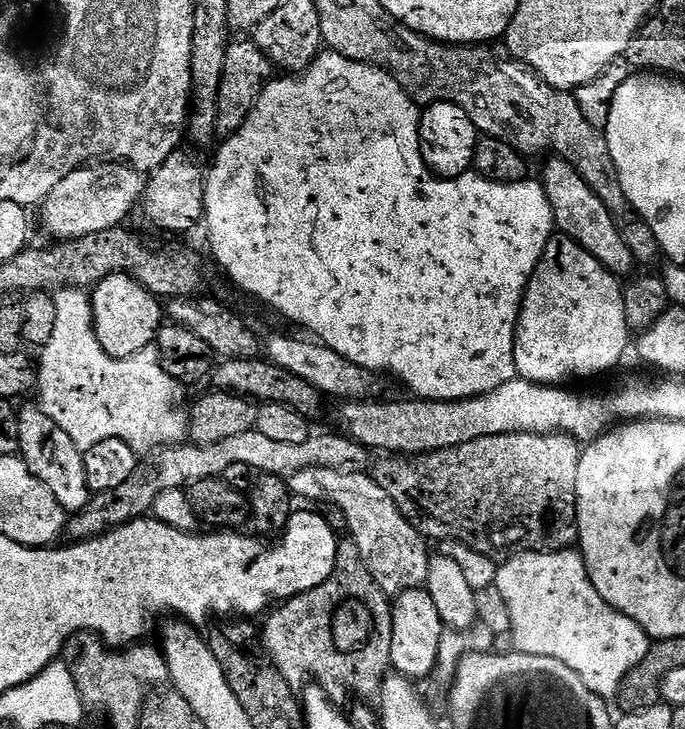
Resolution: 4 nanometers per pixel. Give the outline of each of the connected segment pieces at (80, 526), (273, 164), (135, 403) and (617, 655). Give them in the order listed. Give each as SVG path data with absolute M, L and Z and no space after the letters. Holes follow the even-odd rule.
M253 430L233 434L231 438L213 444L183 442L184 444L172 444L169 448L160 448L153 456L148 456L145 460L143 457L137 463L134 474L130 474L130 478L122 482L122 486L116 487L112 492L95 493L88 503L67 521L67 539L72 542L91 540L93 536L102 536L111 532L113 528L121 528L132 520L139 520L151 509L158 494L166 494L166 490L179 488L186 490L194 482L223 477L229 466L246 466L256 474L285 478L293 476L295 472L301 472L304 468L367 473L370 468L369 449L349 440L343 434L333 432L324 432L321 436L310 434L306 442L287 443L274 442Z
M331 50L321 51L320 55L313 60L312 65L305 70L302 75L288 74L283 77L285 80L273 78L261 88L252 108L247 116L240 123L239 128L227 137L228 141L216 152L216 157L212 160L212 169L207 169L204 178L204 219L203 227L208 227L208 244L212 247L212 256L220 263L220 268L241 288L244 292L249 292L252 296L257 296L264 304L269 304L276 312L281 312L292 324L301 324L305 328L305 333L311 334L319 343L324 344L330 350L342 354L350 362L362 366L366 370L374 370L389 377L400 376L400 380L409 388L413 397L421 400L465 400L472 396L472 384L496 384L496 372L488 372L488 368L496 368L496 352L514 352L514 342L516 341L516 320L520 317L520 302L524 299L524 291L528 289L528 279L534 274L538 262L548 245L548 239L554 235L556 223L550 210L550 202L544 193L543 183L534 182L529 178L517 184L499 184L490 182L486 178L475 174L465 174L451 178L441 178L422 167L420 158L420 114L421 109L415 100L406 95L394 82L388 72L382 71L372 64L360 63L357 60L348 60L342 54ZM412 192L420 192L420 200L412 200Z
M61 288L54 296L54 330L50 334L50 338L42 345L44 352L38 356L38 393L40 392L39 407L43 408L44 413L53 420L60 431L70 434L70 438L75 442L77 448L83 450L94 446L98 442L102 442L106 438L118 438L119 440L131 441L132 436L141 436L144 440L160 440L164 436L164 432L168 436L172 436L176 432L176 419L179 418L180 412L176 409L176 391L178 385L176 381L170 378L170 374L166 374L166 370L160 365L160 355L156 353L155 347L143 348L138 350L138 354L130 354L130 358L110 358L110 354L106 354L102 350L102 346L96 341L96 331L92 326L92 301L89 293L82 288Z
M569 550L567 552L520 552L507 557L505 564L501 563L496 570L495 591L502 597L506 598L506 606L510 606L510 637L512 636L511 647L518 652L526 654L534 654L535 656L549 656L558 662L562 662L566 666L570 666L570 670L574 670L574 674L578 674L578 678L582 678L582 682L586 682L586 686L594 694L598 694L605 702L612 702L620 695L620 687L622 686L622 678L626 678L626 674L630 674L630 670L634 670L642 662L642 658L646 658L650 647L650 637L640 629L633 620L626 618L626 614L622 614L618 610L611 608L607 602L598 594L598 590L594 590L594 586L588 577L588 571L584 565L584 558L579 551Z

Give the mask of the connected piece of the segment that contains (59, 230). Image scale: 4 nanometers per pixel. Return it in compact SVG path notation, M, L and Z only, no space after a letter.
M93 162L76 168L62 178L40 206L42 224L53 239L76 240L86 234L119 227L132 208L141 201L145 181L128 165L119 162Z

